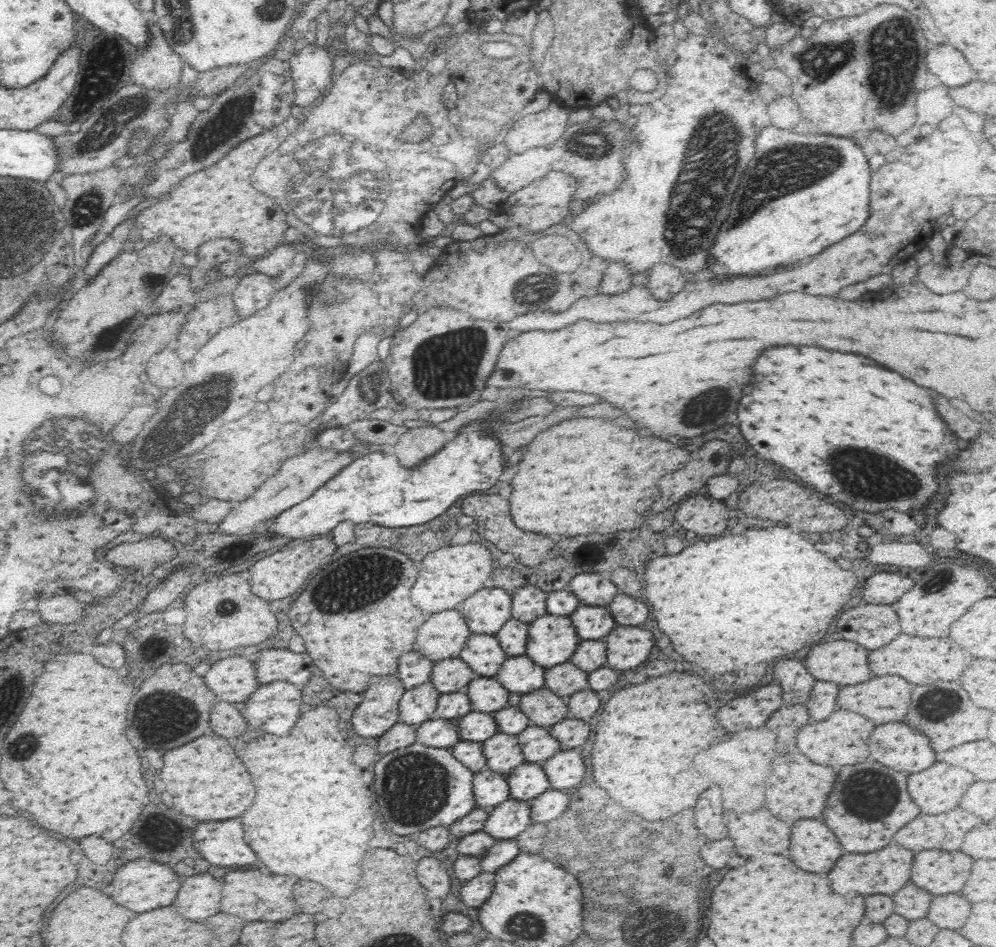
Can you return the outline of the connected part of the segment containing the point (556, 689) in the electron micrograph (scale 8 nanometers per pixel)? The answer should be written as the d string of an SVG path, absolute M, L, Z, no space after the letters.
M562 664L546 670L546 686L557 696L570 696L578 690L588 690L586 672L576 668L574 664Z

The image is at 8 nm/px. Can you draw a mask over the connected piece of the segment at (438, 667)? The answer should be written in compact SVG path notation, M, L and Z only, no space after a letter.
M450 658L434 664L430 683L436 686L438 692L448 694L468 686L472 678L478 678L478 674L474 674L466 662L462 662L460 658Z

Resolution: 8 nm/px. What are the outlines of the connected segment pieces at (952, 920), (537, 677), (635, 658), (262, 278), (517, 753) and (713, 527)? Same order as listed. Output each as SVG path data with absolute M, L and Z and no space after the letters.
M960 894L934 896L928 918L940 928L962 928L970 914L970 904Z
M516 656L502 664L502 670L496 674L496 678L506 690L526 694L544 686L544 668L534 664L528 656Z
M618 626L606 636L608 646L608 666L618 670L628 670L642 664L650 648L654 646L654 636L648 630L636 626Z
M254 274L244 276L234 292L234 304L240 314L252 314L254 310L260 310L268 306L268 302L274 296L275 280L267 274Z
M497 732L488 740L482 741L482 750L486 757L486 766L494 772L507 774L525 762L517 735Z
M688 498L676 510L676 520L698 534L720 534L726 528L726 508L712 498Z

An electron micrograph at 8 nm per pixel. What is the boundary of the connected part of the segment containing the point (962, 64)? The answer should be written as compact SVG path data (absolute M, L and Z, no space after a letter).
M932 46L926 54L926 64L929 72L948 84L948 88L962 87L962 84L974 80L967 58L952 46Z

